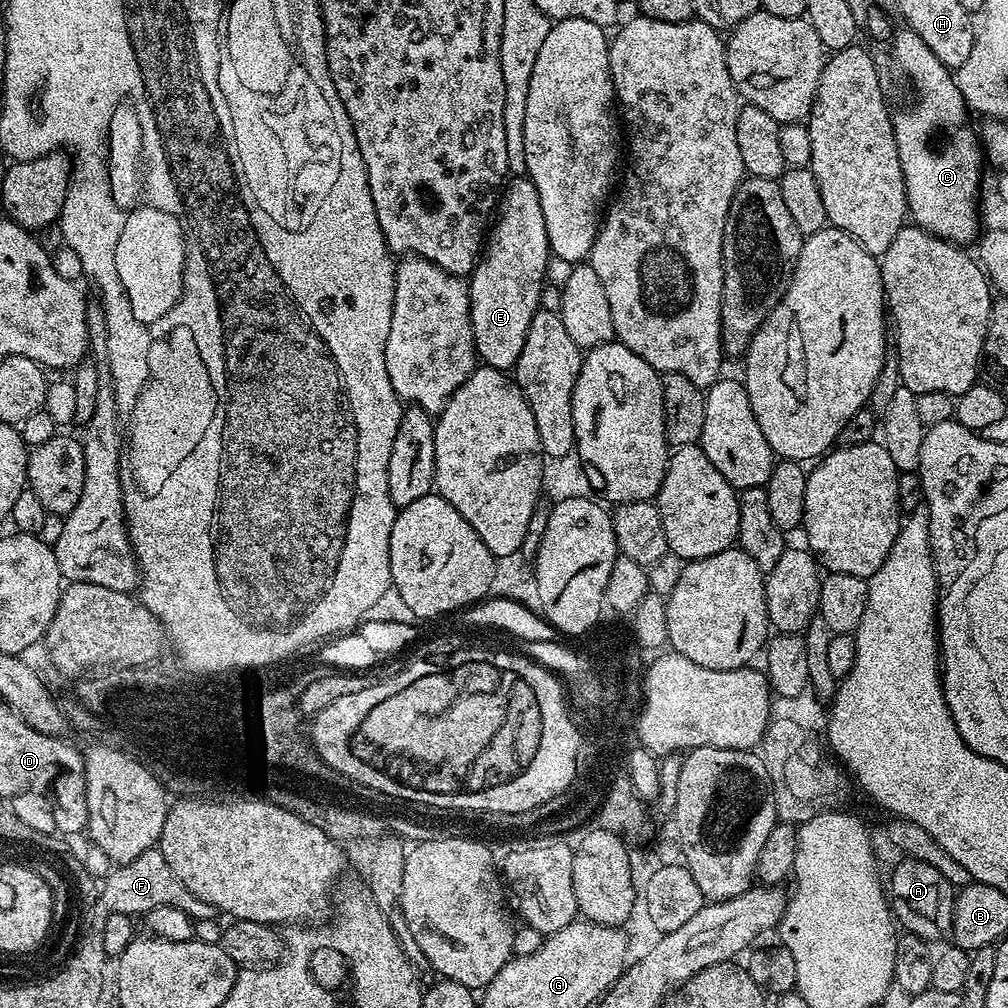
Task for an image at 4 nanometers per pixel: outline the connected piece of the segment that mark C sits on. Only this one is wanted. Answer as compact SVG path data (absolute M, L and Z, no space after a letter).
M903 31L895 33L890 47L897 66L908 75L916 91L916 101L893 115L892 133L898 142L910 220L940 240L968 246L981 231L976 195L980 192L980 171L986 168L984 150L977 129L968 125L970 109L958 90L955 75L934 58L930 46L918 34Z

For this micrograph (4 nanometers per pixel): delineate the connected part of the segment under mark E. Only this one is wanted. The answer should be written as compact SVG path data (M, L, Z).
M527 175L509 179L502 189L498 215L468 284L472 333L481 365L515 369L518 354L522 354L526 342L526 330L530 330L534 314L542 308L540 295L544 292L548 260L546 222L542 218L542 202L538 202L538 190Z

